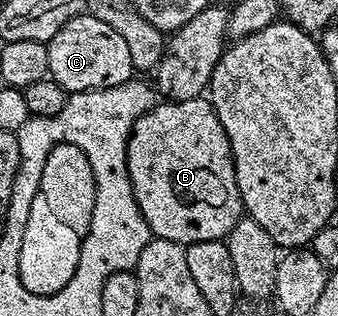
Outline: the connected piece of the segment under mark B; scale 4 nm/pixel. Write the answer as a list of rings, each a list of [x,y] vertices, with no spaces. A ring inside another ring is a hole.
[[[206,96],[184,101],[164,100],[141,115],[127,138],[127,166],[137,207],[141,215],[145,215],[145,223],[155,237],[184,247],[202,241],[222,241],[233,231],[239,218],[244,216],[229,139]]]

